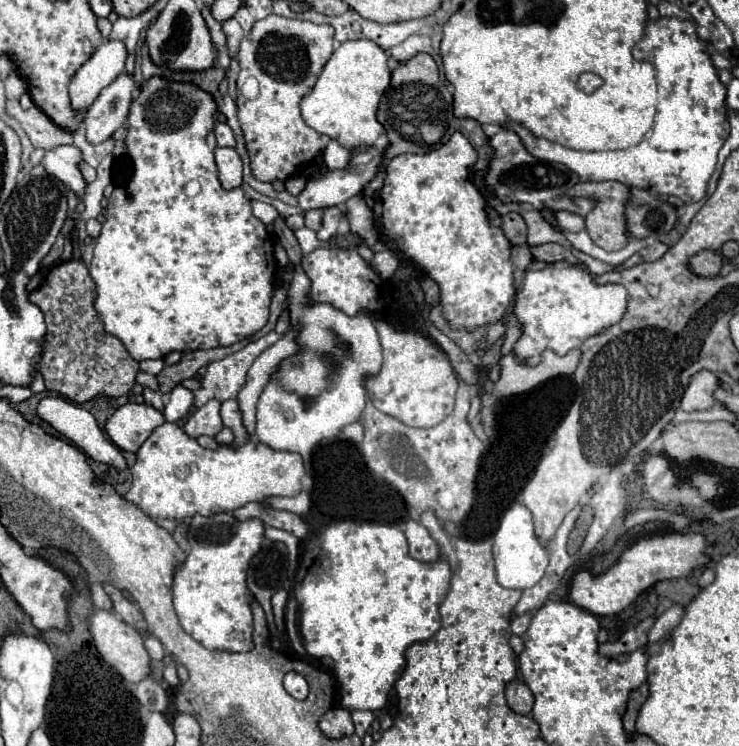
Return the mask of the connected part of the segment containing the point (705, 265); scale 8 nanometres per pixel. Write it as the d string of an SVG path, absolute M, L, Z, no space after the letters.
M701 251L691 257L689 265L701 277L715 277L723 267L723 257L715 251Z

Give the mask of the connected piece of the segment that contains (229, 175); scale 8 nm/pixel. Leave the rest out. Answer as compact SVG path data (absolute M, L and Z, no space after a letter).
M215 149L215 161L219 169L219 181L225 189L235 189L241 187L243 181L243 163L241 157L237 155L235 149Z

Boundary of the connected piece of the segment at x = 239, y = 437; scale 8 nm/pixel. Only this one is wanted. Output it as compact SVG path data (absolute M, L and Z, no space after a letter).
M237 399L223 401L221 417L223 417L223 425L229 427L234 433L235 439L232 446L240 447L249 441L249 435L243 425L243 417L241 417L241 409L239 409Z

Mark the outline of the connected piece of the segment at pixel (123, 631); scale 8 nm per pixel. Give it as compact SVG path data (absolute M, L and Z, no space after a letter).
M97 609L89 617L89 631L93 635L95 647L97 647L99 655L103 657L103 661L107 661L107 665L111 665L125 681L139 683L141 679L147 677L147 673L149 673L149 653L145 651L143 639L137 633L137 629L133 629L131 625L125 625L123 621L119 621L111 611Z

